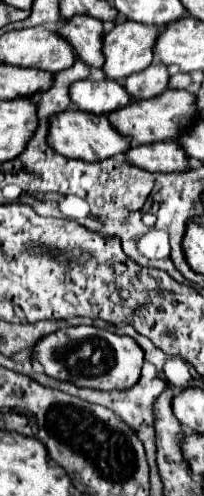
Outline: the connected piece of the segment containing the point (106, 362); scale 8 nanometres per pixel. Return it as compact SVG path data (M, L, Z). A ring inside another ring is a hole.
M95 326L65 328L41 338L33 348L33 360L41 362L53 378L93 390L127 390L141 378L143 348L129 336L119 336Z

